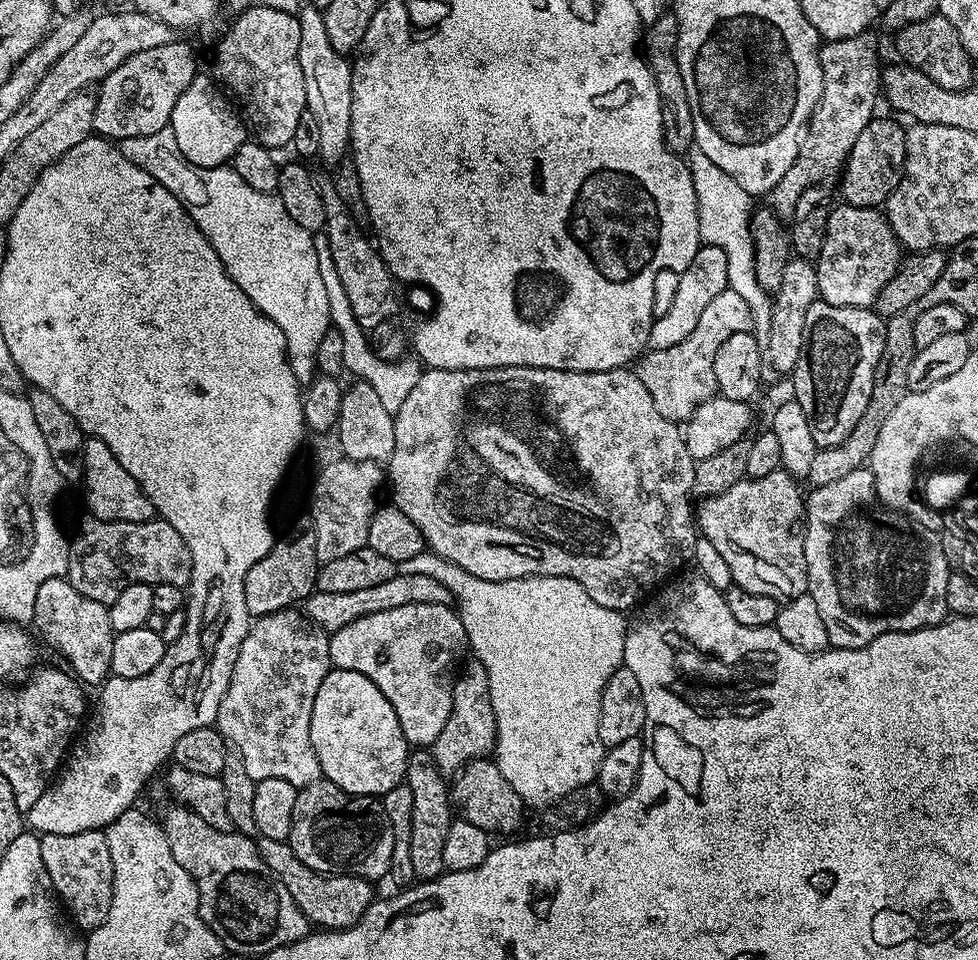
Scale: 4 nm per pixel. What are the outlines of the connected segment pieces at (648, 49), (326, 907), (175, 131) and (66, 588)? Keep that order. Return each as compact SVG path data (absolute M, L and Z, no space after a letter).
M665 10L656 21L647 25L642 32L642 55L650 74L658 86L658 98L662 106L662 134L664 145L677 154L687 153L695 145L694 114L690 110L690 98L686 94L686 82L682 82L682 70L676 57L676 35L678 22L676 13Z
M263 838L258 844L262 862L266 862L268 871L290 890L290 898L302 910L309 925L320 930L339 930L349 928L363 920L366 910L374 899L373 881L363 880L357 876L330 876L323 872L310 870L294 854L292 845L274 838Z
M197 74L179 95L170 127L172 137L178 142L178 150L182 150L181 157L186 158L188 164L199 168L222 168L231 161L238 146L244 144L246 124L233 101L222 91L221 85L211 75L208 76Z
M64 576L50 578L38 586L38 598L34 598L34 624L40 627L40 632L68 659L67 667L81 685L99 686L108 679L112 667L110 666L110 654L114 654L114 638L116 633L110 626L110 614L105 605L94 602L94 598L86 598L86 594L78 594L74 586Z

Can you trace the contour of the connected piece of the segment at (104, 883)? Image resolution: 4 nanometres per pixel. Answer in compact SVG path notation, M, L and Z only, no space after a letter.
M104 832L43 834L40 849L42 866L46 866L46 874L50 874L52 891L66 909L71 923L80 930L102 926L102 922L108 920L114 894L114 862L110 862L110 846Z

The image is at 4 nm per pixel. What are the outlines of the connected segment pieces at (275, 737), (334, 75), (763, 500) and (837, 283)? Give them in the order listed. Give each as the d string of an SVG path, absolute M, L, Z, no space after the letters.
M299 611L275 612L251 621L215 722L246 762L250 778L282 778L298 790L321 779L318 754L310 746L310 714L314 694L329 671L328 636L309 626Z
M301 7L299 13L302 38L298 42L298 62L302 62L302 78L306 82L306 111L314 114L321 132L319 159L335 166L350 152L352 139L352 65L345 53L330 46L324 13L319 8Z
M783 470L766 474L766 478L745 478L726 491L699 501L694 512L698 532L709 540L730 566L732 583L750 594L766 594L781 602L805 595L808 591L808 571L804 553L804 517L806 496L798 485L797 477Z
M843 202L837 204L836 209L828 212L826 242L822 242L822 250L814 261L818 274L819 299L830 302L830 306L872 308L886 282L890 282L890 278L894 278L894 274L900 269L900 240L894 234L887 215L880 208L859 208Z

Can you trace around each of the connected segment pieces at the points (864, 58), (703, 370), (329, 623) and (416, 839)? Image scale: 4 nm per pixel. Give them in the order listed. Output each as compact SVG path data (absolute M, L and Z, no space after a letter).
M866 31L850 38L821 43L822 94L812 111L812 119L808 122L790 170L786 170L786 174L782 174L772 187L770 207L777 216L795 217L804 191L822 183L831 172L839 173L843 169L854 142L858 142L858 134L862 134L862 130L866 130L868 123L877 115L876 96L878 100L882 92L882 63L876 57L876 40L872 35L871 31Z
M727 288L714 302L702 310L702 318L698 318L698 326L694 326L691 334L686 334L678 346L669 348L654 348L645 351L640 359L635 361L634 371L637 378L650 390L650 398L654 398L654 406L658 406L658 414L667 420L686 422L694 414L702 402L717 395L714 382L714 350L730 338L730 334L751 332L752 322L750 307L741 295Z
M397 571L390 582L378 582L378 586L353 590L350 594L326 594L317 590L303 601L302 612L317 629L331 634L366 614L378 614L382 610L392 610L394 606L407 604L448 604L449 600L448 591L446 586L442 586L442 582L426 574L402 574Z
M412 750L408 754L408 769L404 783L414 794L412 829L410 830L410 863L414 865L416 880L423 882L444 875L442 845L454 819L454 809L450 799L450 784L445 773L434 762L431 751Z

